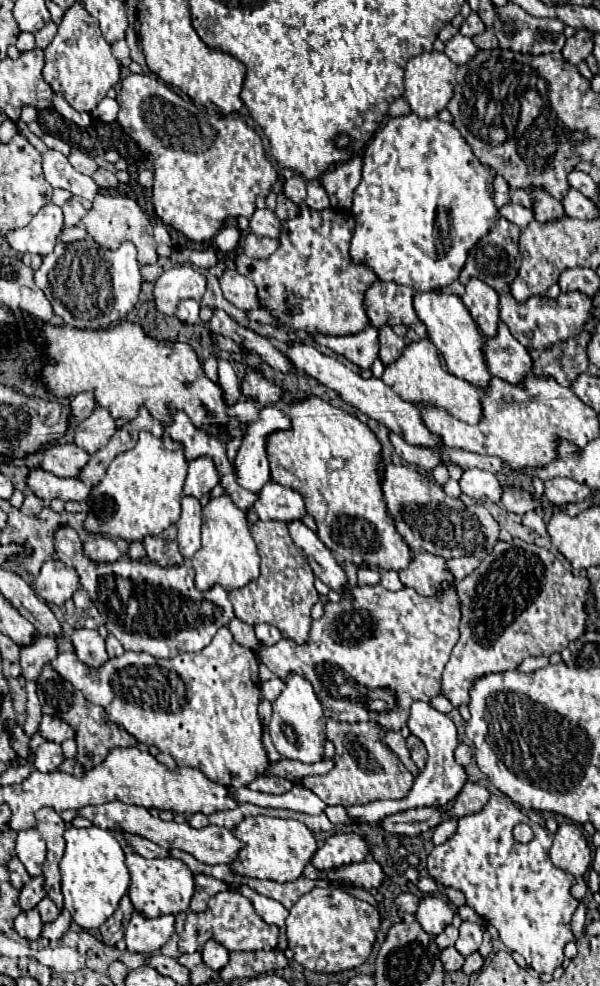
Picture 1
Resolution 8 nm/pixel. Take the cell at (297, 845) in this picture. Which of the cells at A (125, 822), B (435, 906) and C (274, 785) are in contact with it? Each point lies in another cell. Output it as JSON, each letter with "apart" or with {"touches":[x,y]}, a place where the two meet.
{"A":{"touches":[238,848]},"B":"apart","C":"apart"}

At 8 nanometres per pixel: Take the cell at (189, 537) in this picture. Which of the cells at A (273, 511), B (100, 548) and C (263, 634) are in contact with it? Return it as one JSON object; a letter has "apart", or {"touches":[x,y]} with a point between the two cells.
{"A":"apart","B":"apart","C":"apart"}

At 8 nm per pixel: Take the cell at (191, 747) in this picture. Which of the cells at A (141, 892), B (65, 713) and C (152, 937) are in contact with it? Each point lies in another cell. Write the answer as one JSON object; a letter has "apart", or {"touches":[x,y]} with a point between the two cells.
{"A":"apart","B":{"touches":[93,703]},"C":"apart"}

